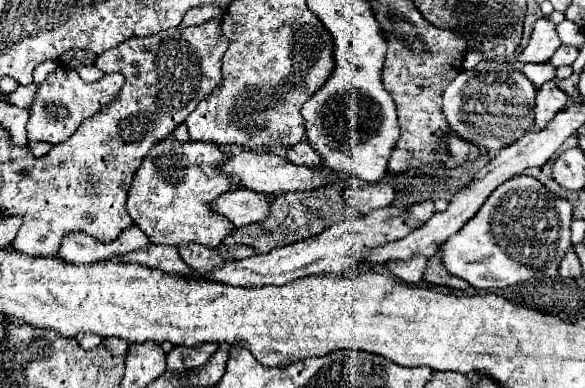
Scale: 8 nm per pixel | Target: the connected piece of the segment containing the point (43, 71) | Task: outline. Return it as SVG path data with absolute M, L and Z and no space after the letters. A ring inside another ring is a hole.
M54 60L54 62L44 62L44 64L40 64L40 66L34 70L34 82L42 84L42 82L46 80L46 76L48 76L52 70L60 68L60 66L64 66L60 60Z

